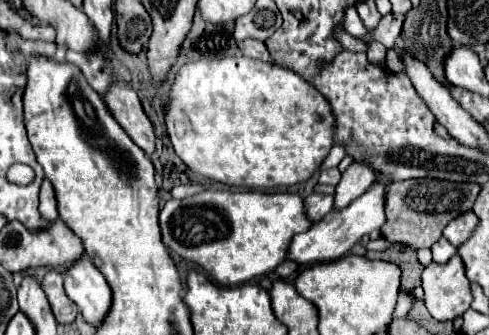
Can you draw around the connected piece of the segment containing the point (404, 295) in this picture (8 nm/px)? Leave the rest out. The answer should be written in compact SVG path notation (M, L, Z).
M404 291L400 293L393 313L394 319L406 316L411 308L413 297L414 295L412 292Z

